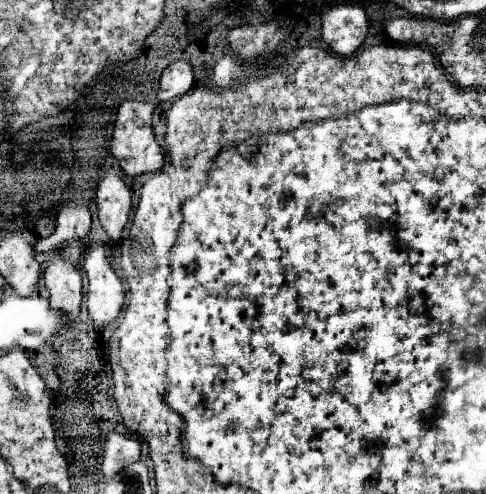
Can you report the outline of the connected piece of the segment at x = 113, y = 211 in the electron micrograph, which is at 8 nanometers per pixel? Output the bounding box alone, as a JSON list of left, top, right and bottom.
[96,172,132,242]

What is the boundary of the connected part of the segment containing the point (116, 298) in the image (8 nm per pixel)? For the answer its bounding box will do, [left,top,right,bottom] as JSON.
[84,248,124,330]

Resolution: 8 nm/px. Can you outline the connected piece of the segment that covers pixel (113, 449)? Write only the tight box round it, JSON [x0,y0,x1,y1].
[102,432,140,478]

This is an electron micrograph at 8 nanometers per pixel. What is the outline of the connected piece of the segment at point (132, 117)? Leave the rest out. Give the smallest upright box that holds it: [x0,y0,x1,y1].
[112,102,164,176]

